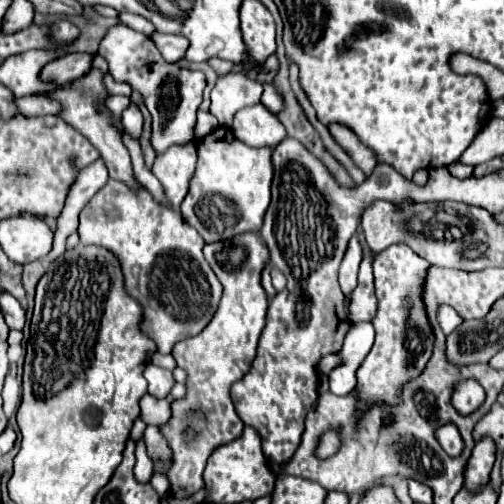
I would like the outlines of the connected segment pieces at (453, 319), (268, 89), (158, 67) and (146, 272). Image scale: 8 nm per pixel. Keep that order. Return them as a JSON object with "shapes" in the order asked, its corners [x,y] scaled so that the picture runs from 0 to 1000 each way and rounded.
{"shapes":[[[[873,605],[869,609],[869,621],[865,621],[865,633],[869,633],[869,645],[881,661],[897,661],[913,641],[917,633],[905,625],[905,617],[889,605]]],[[[540,165],[522,167],[522,187],[518,190],[518,204],[536,220],[536,224],[552,224],[560,216],[560,192],[552,188],[548,173]]],[[[238,46],[210,62],[194,105],[214,121],[214,141],[226,161],[250,161],[262,177],[282,185],[286,204],[302,224],[302,288],[310,304],[329,300],[337,288],[385,276],[389,220],[401,204],[401,181],[409,173],[405,145],[361,137],[349,125],[329,125],[294,69],[270,65]]],[[[218,355],[163,415],[151,462],[163,486],[194,486],[230,506],[246,546],[246,573],[282,605],[282,653],[306,673],[313,696],[337,700],[353,677],[393,665],[417,641],[440,589],[440,562],[401,506],[405,478],[361,435],[353,415],[313,403],[290,371],[274,367],[262,375],[242,359]]]]}

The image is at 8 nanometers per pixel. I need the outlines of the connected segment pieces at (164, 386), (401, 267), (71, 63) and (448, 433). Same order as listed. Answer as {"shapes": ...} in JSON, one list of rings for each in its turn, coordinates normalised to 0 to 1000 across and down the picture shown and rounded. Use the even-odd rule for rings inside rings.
{"shapes":[[[[290,724],[286,732],[286,748],[294,756],[294,780],[306,784],[306,788],[329,788],[345,764],[345,748],[341,748],[341,736],[325,732],[325,728],[313,728],[313,724]]],[[[782,482],[770,494],[742,506],[742,530],[754,542],[770,546],[742,546],[750,613],[734,641],[746,653],[746,677],[738,696],[726,704],[714,732],[706,736],[710,748],[706,768],[714,772],[714,788],[726,800],[734,796],[786,800],[794,764],[806,760],[813,748],[829,744],[857,704],[861,665],[845,637],[841,605],[833,593],[837,542],[845,542],[849,526],[853,522],[829,510],[806,482]]],[[[139,105],[123,109],[111,121],[99,121],[79,141],[79,161],[87,165],[111,165],[131,169],[147,157],[155,157],[163,145],[171,145],[183,133],[179,105]]],[[[885,839],[877,847],[869,847],[861,855],[865,863],[865,875],[873,879],[877,889],[897,907],[907,907],[915,901],[915,895],[921,887],[921,877],[909,855],[909,847],[901,839]]]]}

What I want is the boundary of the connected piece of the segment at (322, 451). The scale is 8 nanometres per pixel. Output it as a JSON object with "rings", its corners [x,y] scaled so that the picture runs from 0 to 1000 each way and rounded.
{"rings":[[[663,855],[639,863],[639,875],[631,883],[631,907],[655,907],[659,899],[671,895],[671,883],[675,883],[675,871]]]}

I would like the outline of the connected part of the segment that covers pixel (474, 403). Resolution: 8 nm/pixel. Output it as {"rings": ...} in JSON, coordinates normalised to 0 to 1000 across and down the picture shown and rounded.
{"rings":[[[940,752],[909,760],[901,772],[901,784],[897,784],[897,804],[921,823],[948,812],[956,804],[956,796],[960,796],[960,772]]]}

